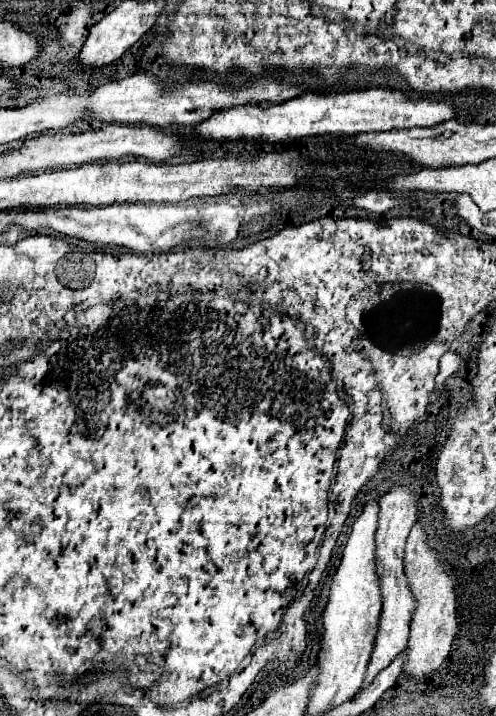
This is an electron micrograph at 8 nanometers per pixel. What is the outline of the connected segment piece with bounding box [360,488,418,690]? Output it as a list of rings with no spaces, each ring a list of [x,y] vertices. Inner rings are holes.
[[[394,488],[384,498],[380,498],[380,520],[376,528],[376,576],[380,576],[380,594],[384,596],[382,612],[380,612],[380,624],[376,630],[376,648],[372,650],[372,660],[368,662],[368,672],[364,676],[364,684],[360,690],[368,688],[372,680],[378,676],[380,670],[386,668],[386,664],[392,664],[392,660],[406,648],[408,634],[410,634],[410,618],[416,608],[416,600],[410,592],[408,580],[404,576],[402,558],[404,558],[404,544],[406,538],[416,522],[418,508],[416,498],[406,488]]]

